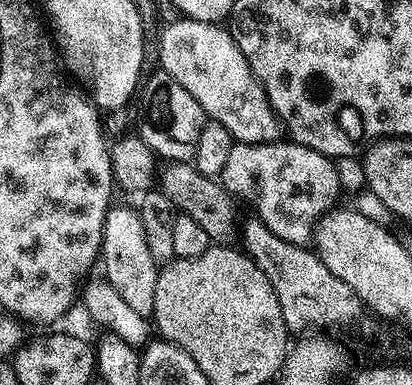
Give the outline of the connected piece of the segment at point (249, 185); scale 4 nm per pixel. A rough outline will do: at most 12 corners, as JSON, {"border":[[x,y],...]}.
{"border":[[290,139],[238,142],[221,184],[281,239],[312,244],[339,169]]}

